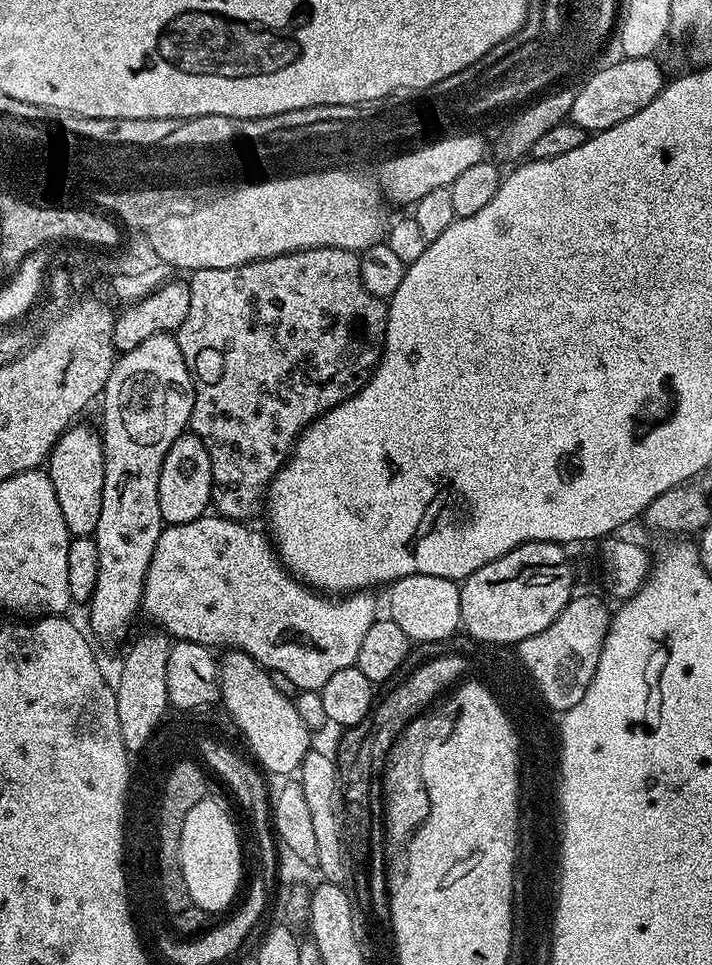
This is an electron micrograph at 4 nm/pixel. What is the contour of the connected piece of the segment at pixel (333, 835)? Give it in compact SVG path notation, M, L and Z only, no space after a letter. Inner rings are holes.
M309 750L298 769L298 782L306 793L306 802L310 809L314 834L318 845L318 862L315 867L323 879L330 884L344 884L348 876L348 864L344 861L344 828L340 825L340 816L336 813L336 803L340 800L342 781L336 771L336 762L331 755Z

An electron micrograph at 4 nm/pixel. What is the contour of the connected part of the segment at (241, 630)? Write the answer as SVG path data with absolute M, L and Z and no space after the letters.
M205 514L199 516L194 522L182 522L181 524L169 524L160 532L158 546L154 546L154 558L150 562L150 570L146 574L144 583L144 598L142 601L143 615L148 615L153 620L153 625L159 626L173 641L189 640L199 644L217 646L216 644L228 644L229 649L250 654L250 658L258 661L269 673L290 678L290 682L300 690L319 690L323 684L330 682L333 674L338 670L346 670L353 667L358 658L358 650L362 646L362 638L366 638L366 630L378 619L376 612L376 600L367 591L354 592L343 598L329 598L319 591L313 590L307 584L296 579L280 562L280 557L269 537L264 536L254 529L248 528L247 523L239 520L227 520L219 514Z

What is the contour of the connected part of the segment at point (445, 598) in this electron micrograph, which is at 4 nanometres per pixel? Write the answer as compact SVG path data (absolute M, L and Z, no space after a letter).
M410 574L401 580L393 580L388 592L387 615L398 626L402 626L402 634L406 634L409 641L421 640L424 644L432 644L435 640L448 640L455 634L460 622L460 584L450 578L438 578L434 574Z

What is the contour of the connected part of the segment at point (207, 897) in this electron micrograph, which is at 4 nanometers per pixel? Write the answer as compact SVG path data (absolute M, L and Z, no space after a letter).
M205 798L193 806L182 822L180 839L180 865L182 878L192 890L192 895L205 908L233 907L236 891L240 888L240 875L244 872L244 860L240 857L240 836L232 816L213 798Z

